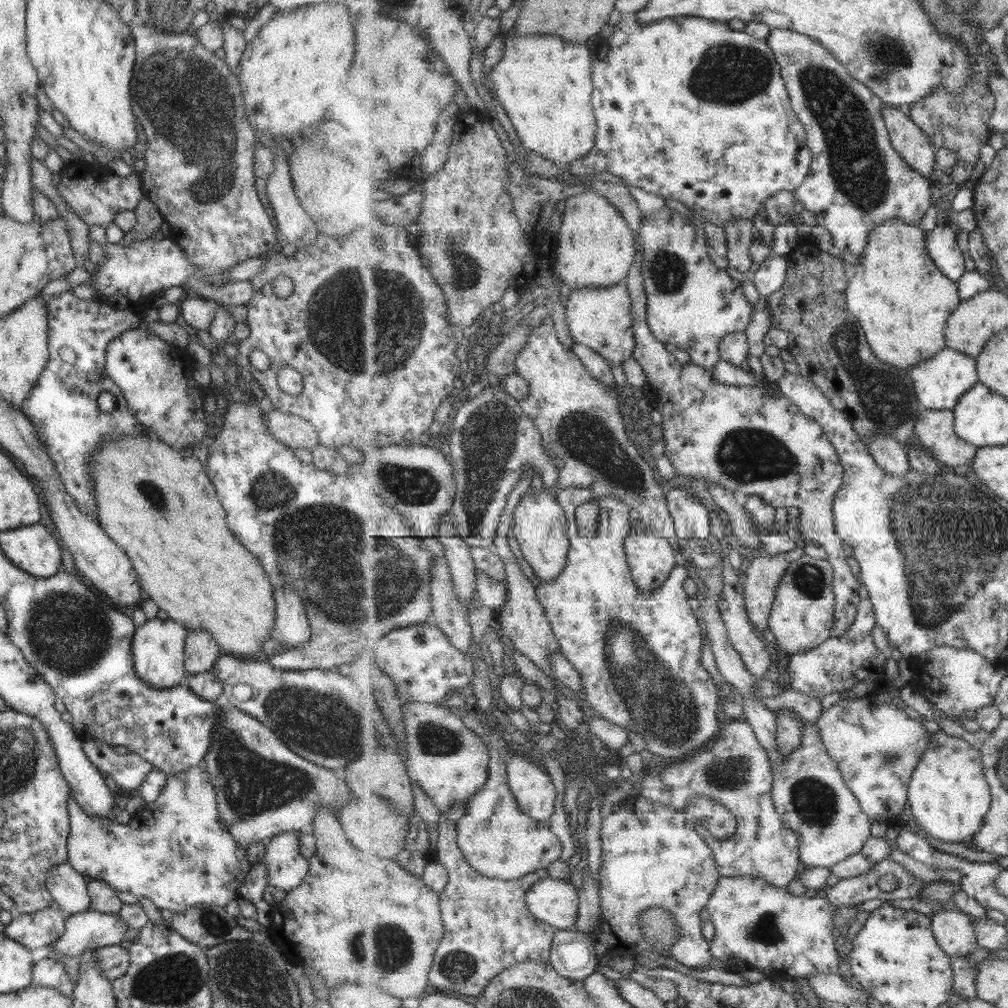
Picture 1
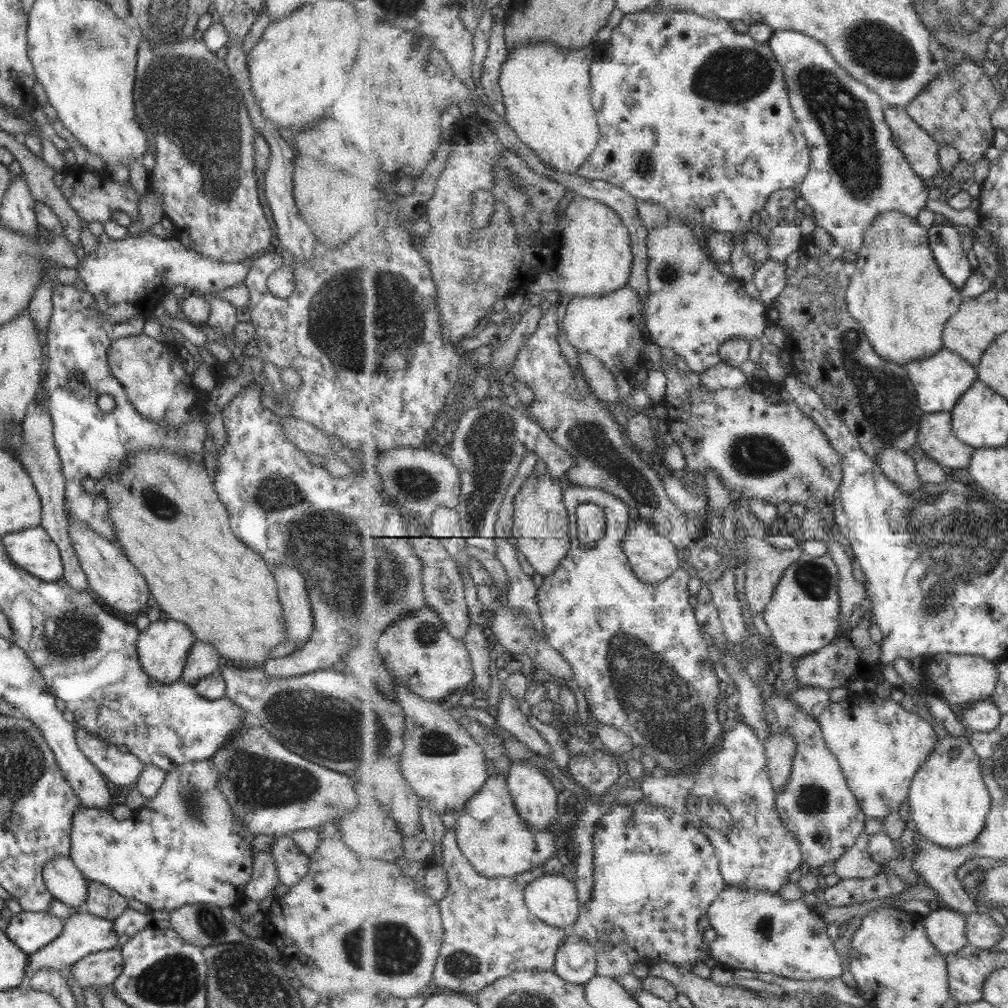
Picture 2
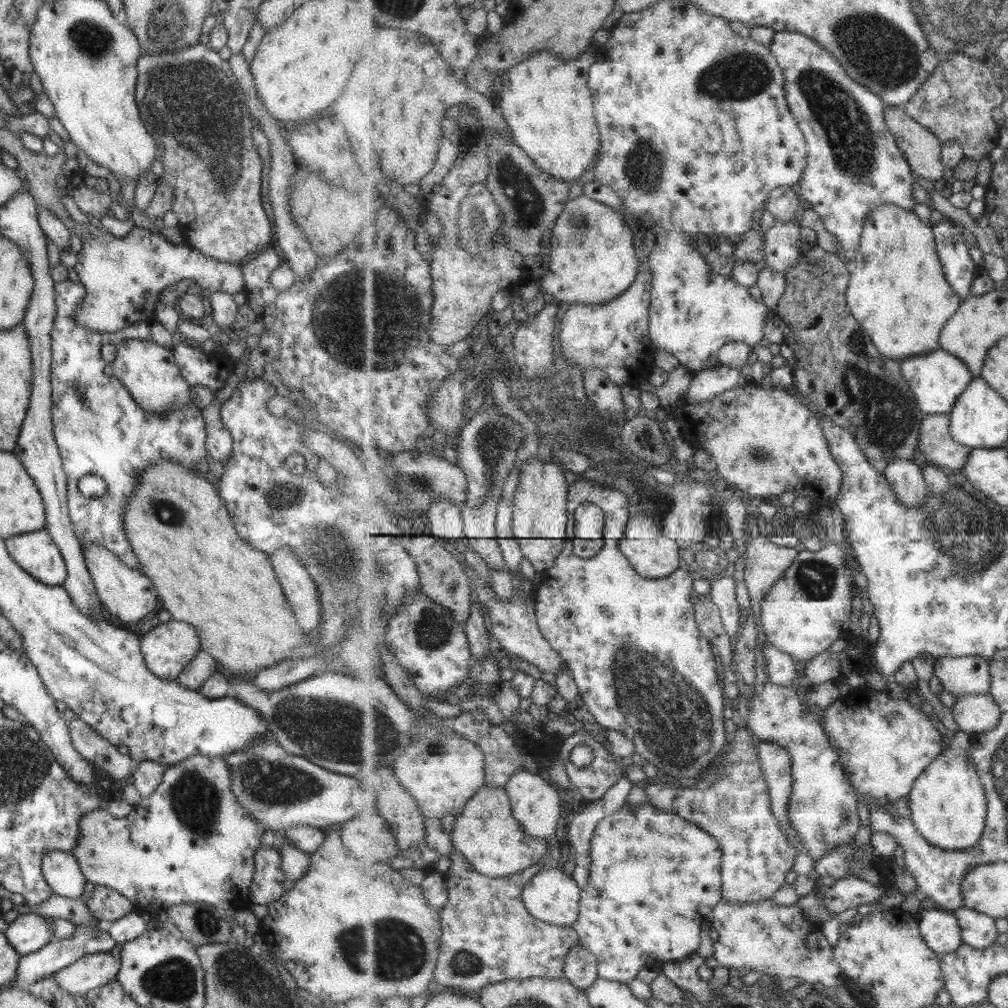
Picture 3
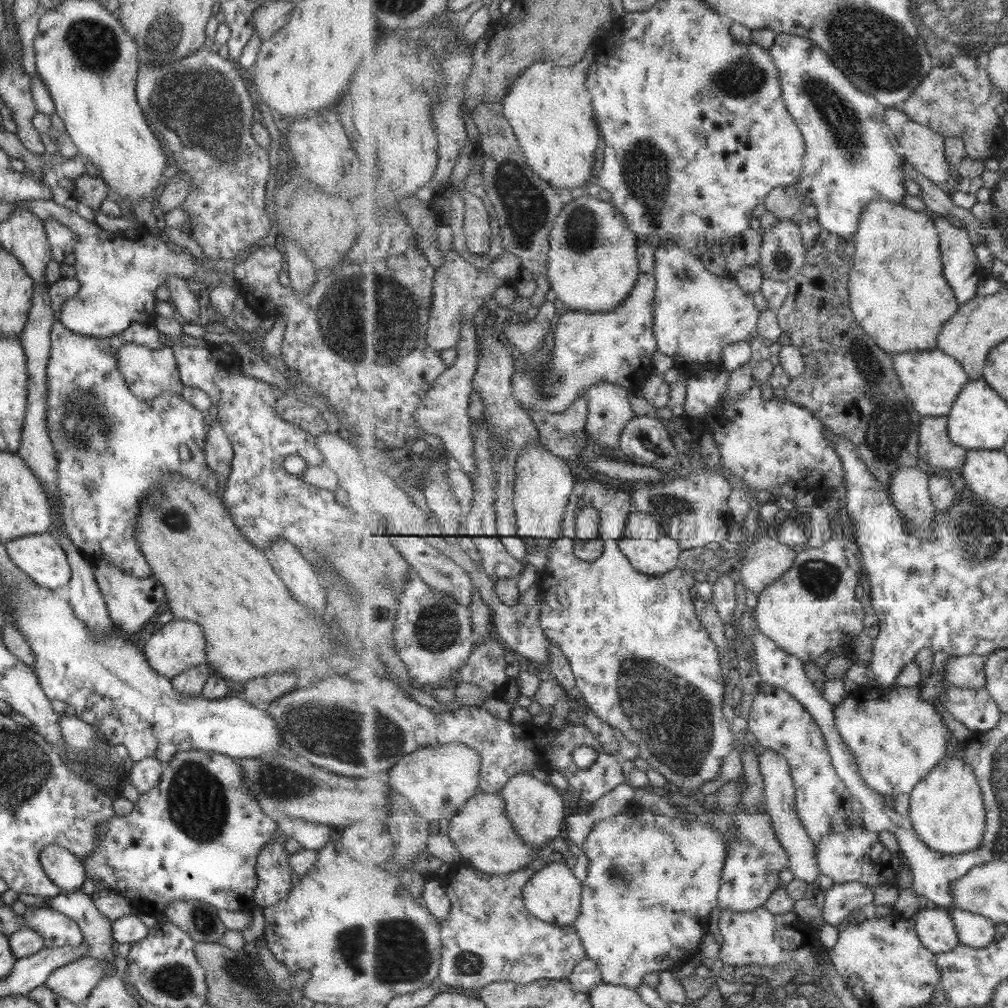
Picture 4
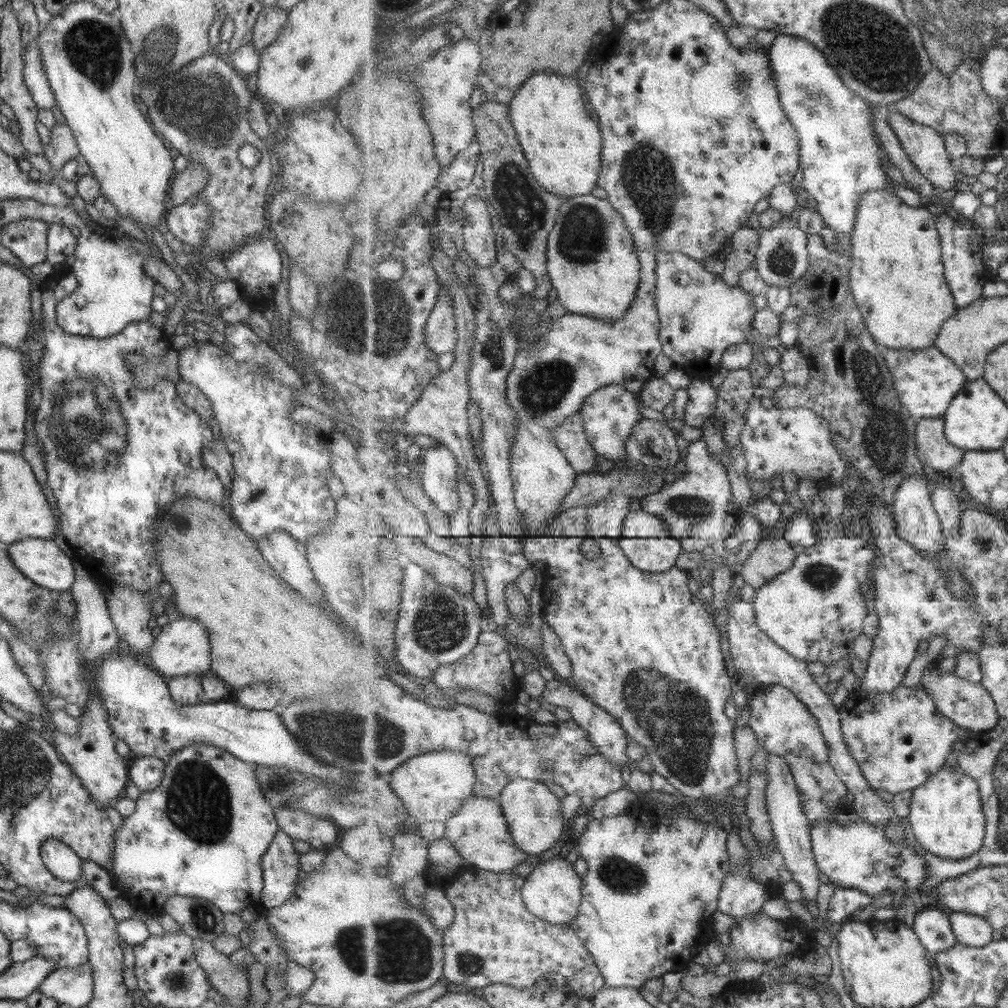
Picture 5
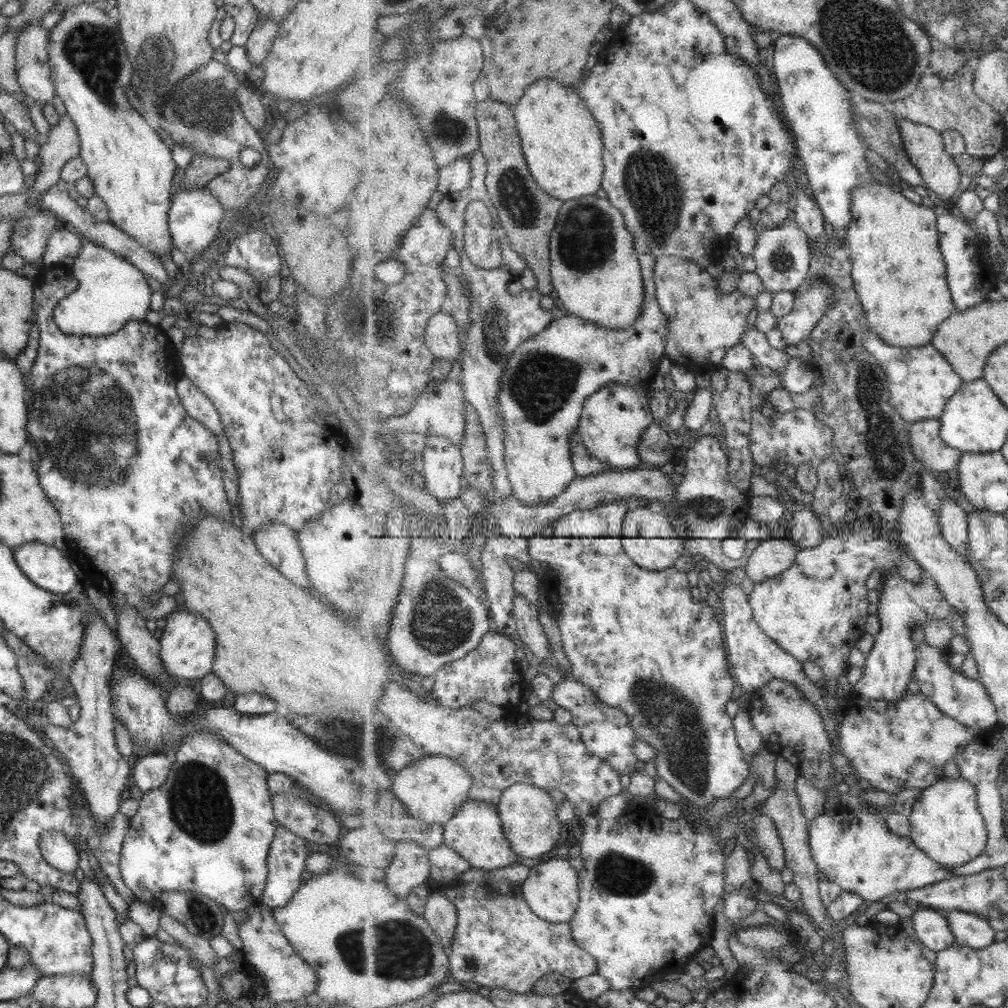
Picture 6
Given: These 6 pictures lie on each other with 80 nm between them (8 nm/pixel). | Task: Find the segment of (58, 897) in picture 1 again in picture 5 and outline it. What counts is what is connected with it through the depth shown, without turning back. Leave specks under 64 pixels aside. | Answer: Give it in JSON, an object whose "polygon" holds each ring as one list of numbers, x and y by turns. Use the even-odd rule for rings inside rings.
{"polygon":[[48,838,40,846,43,866,61,882,75,882,82,874,82,860,56,838]]}

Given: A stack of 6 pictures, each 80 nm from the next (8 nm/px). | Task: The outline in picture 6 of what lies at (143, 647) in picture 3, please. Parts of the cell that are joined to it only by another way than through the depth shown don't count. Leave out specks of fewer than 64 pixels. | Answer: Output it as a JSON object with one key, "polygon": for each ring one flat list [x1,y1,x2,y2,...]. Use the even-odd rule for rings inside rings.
{"polygon":[[185,610,171,611,165,616,158,657,168,676,177,678,203,678,210,672,214,653,214,634,204,618]]}

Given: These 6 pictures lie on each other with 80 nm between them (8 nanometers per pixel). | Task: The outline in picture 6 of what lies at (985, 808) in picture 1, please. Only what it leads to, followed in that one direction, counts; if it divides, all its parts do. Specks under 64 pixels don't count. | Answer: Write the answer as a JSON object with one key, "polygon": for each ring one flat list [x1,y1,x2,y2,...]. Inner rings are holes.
{"polygon":[[943,777,917,794,910,814,911,834,915,844,936,863,955,868,973,861,985,852,989,825,979,810,978,790,966,778]]}

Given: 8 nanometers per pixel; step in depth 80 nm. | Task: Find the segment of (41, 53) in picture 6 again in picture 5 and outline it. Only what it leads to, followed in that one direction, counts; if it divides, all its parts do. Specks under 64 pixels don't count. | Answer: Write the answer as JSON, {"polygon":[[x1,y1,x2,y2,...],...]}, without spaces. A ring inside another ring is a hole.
{"polygon":[[36,38,29,41,27,52,22,52,21,58,23,63,23,84,25,84,34,105,37,109,52,110,54,97,43,72]]}

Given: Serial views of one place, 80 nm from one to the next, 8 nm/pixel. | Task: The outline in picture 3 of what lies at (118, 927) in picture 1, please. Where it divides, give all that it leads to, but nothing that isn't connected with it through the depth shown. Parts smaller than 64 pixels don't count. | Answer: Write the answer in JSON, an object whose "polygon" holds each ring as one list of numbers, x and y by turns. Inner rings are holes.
{"polygon":[[98,922,97,928,75,925,75,932,69,938,65,938,65,940,52,940,39,951,20,956,17,969,15,969,15,981,9,984,9,986,15,985,19,988,25,988,28,984,33,984,33,982,37,982,41,978,53,976,53,974,70,966,70,964,73,964,82,956,95,953,110,953,113,948,115,949,115,946,116,943,107,934,105,924]]}

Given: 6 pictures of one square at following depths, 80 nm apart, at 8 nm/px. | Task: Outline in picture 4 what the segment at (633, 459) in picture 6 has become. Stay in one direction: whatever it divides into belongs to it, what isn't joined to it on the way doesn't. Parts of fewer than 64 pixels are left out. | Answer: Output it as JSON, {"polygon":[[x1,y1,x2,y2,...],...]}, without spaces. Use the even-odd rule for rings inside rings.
{"polygon":[[609,381,593,384,585,392,588,408,585,430,597,446,619,447,623,428,635,416,627,392,626,387]]}

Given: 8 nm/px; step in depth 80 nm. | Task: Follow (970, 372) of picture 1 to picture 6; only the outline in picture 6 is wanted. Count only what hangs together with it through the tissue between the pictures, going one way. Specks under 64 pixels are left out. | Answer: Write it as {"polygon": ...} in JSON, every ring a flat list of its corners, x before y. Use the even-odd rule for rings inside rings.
{"polygon":[[868,326,865,346,875,354,881,366,887,370,887,378,892,394,891,402,909,424,925,419,939,419,943,416,951,397,962,388,964,380,954,366,941,354,935,345,901,347,891,346,880,338,875,338,874,329]]}

